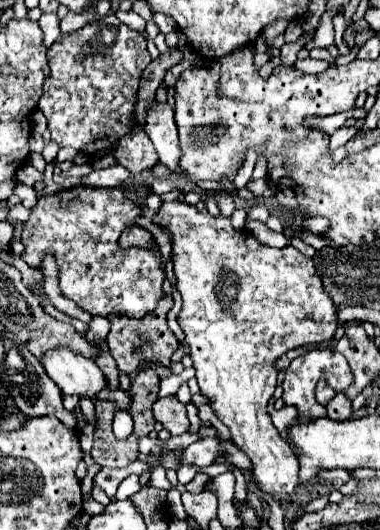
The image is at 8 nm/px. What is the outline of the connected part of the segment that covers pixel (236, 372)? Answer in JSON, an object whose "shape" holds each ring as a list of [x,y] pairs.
{"shape":[[[163,202],[159,212],[153,216],[153,222],[159,228],[165,228],[171,236],[173,272],[183,300],[177,322],[191,348],[189,356],[197,370],[195,378],[199,390],[209,400],[217,418],[231,430],[233,442],[251,458],[253,474],[259,484],[281,502],[297,488],[299,460],[291,452],[291,446],[279,436],[267,414],[267,400],[275,392],[279,372],[275,368],[275,360],[293,348],[331,340],[337,330],[337,308],[325,292],[313,260],[293,246],[281,250],[265,246],[245,228],[233,228],[229,218],[211,216],[207,210],[199,212],[195,206],[185,202]]]}

